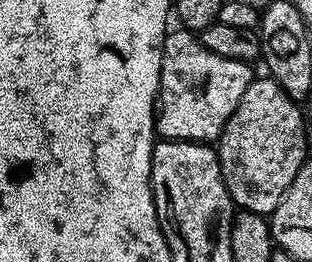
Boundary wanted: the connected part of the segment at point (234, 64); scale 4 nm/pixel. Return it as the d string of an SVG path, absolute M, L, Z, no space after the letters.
M176 30L166 34L165 43L161 46L161 90L155 108L155 131L161 139L212 144L221 138L231 113L235 113L235 105L239 105L239 97L243 97L243 93L247 93L247 85L253 83L254 68L243 61L231 61L227 57L219 57L219 53L211 53L194 32Z

